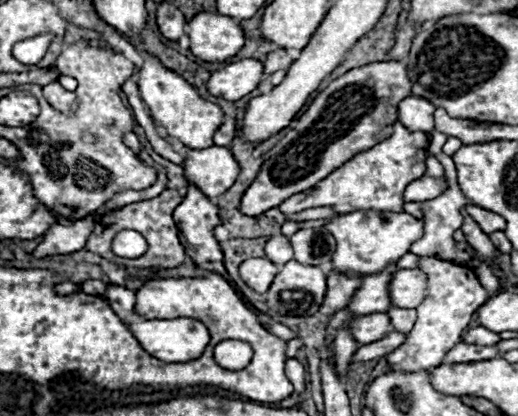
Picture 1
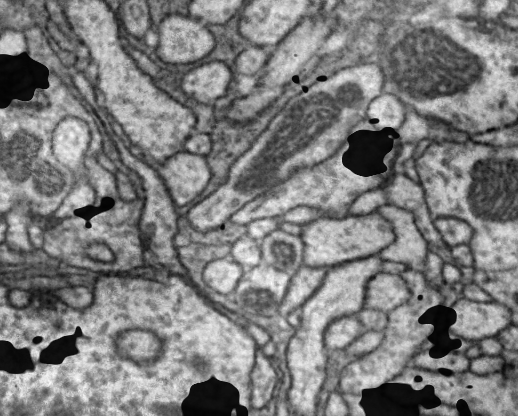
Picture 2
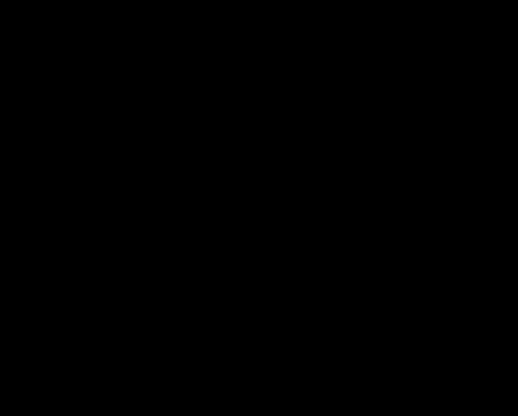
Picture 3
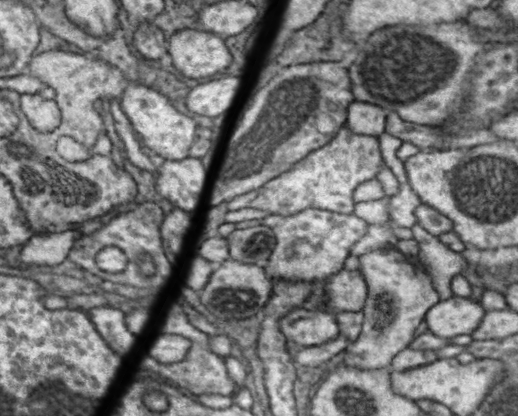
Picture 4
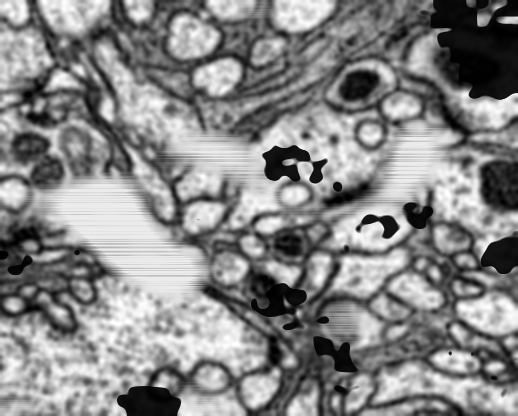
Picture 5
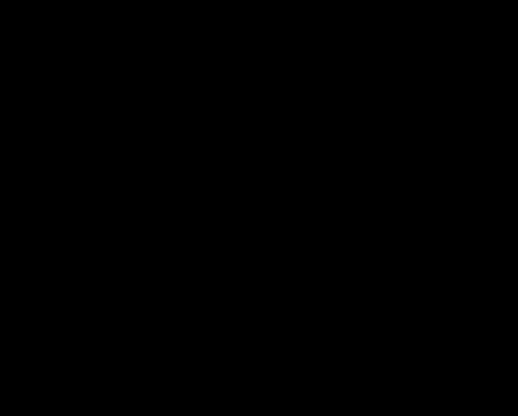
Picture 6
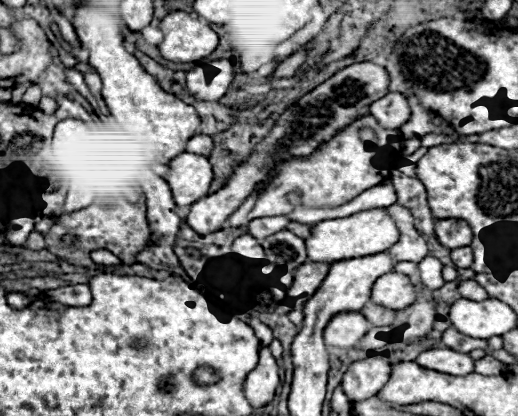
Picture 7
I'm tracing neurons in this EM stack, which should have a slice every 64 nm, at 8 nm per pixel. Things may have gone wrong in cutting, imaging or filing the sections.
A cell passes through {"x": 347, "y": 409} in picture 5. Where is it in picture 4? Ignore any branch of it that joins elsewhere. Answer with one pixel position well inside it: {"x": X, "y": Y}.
{"x": 401, "y": 293}

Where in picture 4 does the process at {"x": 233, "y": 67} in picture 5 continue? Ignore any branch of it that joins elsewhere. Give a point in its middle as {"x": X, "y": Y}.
{"x": 211, "y": 99}

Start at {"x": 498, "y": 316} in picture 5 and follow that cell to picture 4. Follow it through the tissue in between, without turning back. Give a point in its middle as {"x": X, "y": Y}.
{"x": 455, "y": 317}

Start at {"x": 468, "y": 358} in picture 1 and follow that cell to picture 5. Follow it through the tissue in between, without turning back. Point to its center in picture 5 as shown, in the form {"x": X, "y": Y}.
{"x": 458, "y": 361}

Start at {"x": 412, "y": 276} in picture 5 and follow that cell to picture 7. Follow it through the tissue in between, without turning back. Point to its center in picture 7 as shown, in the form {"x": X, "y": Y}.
{"x": 395, "y": 290}

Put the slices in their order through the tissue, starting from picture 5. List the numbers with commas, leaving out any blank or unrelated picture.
5, 7, 2, 1, 4

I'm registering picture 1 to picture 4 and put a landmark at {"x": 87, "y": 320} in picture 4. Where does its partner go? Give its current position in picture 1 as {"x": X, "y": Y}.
{"x": 104, "y": 305}

